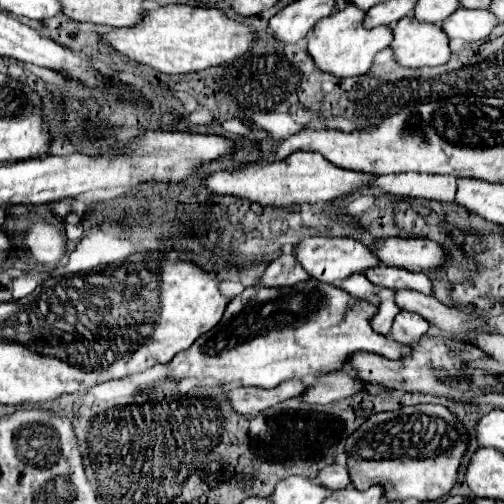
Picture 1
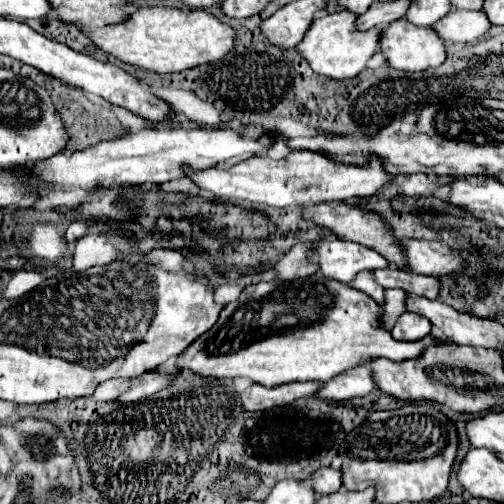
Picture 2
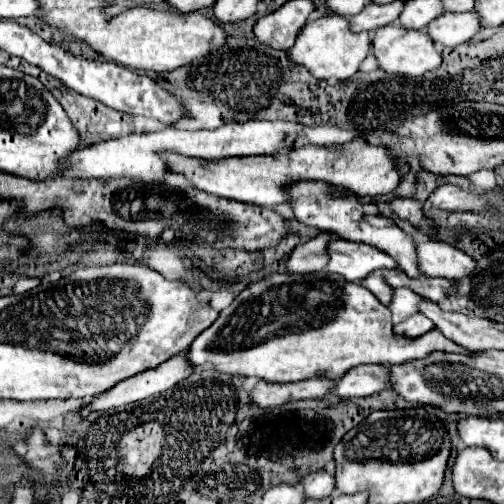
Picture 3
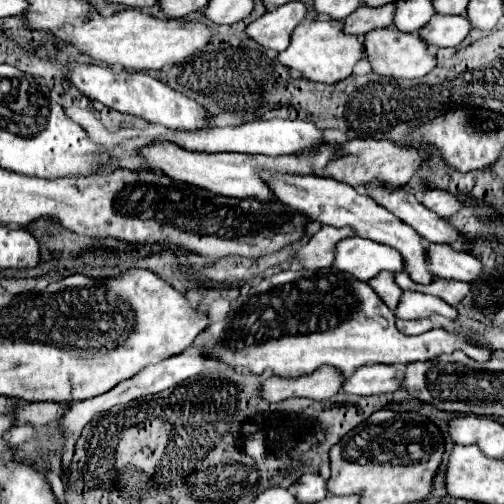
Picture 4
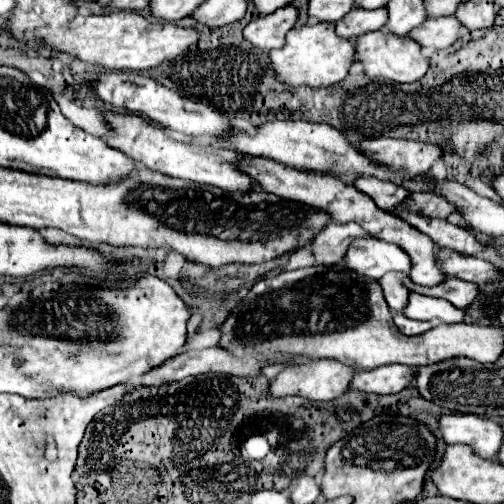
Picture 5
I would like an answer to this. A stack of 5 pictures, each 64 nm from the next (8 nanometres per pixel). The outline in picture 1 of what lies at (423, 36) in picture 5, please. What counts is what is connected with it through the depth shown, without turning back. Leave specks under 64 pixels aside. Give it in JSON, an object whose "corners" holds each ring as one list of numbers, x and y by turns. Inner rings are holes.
{"corners":[[458,8,458,12,454,12,442,22,444,32,448,32,448,38,462,38,466,42,488,38,496,26,498,18,490,10,470,8]]}

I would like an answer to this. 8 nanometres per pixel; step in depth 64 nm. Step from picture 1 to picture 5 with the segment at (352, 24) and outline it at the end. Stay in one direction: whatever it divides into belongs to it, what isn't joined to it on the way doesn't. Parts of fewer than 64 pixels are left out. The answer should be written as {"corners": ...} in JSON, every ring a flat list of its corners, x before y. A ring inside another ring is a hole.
{"corners":[[320,22,314,26,296,26,288,32,286,36,286,46,280,50,272,50,272,68,276,68,276,76,280,76,280,80,284,80,290,86,302,86,308,84,312,88,322,88,322,86,332,86,340,80,346,78,354,58,356,58,356,40,344,40,336,34,336,26,330,22]]}

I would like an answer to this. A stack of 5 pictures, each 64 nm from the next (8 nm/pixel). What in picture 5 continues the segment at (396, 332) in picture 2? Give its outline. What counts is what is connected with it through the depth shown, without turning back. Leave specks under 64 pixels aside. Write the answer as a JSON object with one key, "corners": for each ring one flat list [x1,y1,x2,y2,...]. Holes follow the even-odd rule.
{"corners":[[394,314,394,324,398,326,398,330,406,336,418,336,422,332,428,332,432,328,430,322,418,322,418,320,408,320,402,314]]}

